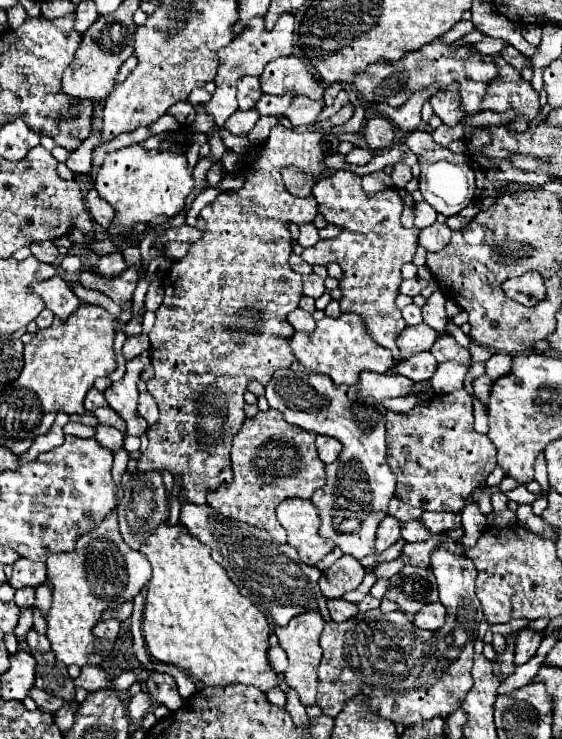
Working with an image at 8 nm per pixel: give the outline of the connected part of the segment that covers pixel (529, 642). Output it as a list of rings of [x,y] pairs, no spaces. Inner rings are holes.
[[[521,631],[517,635],[517,641],[515,641],[515,665],[523,665],[531,659],[531,655],[535,655],[539,643],[541,643],[541,637],[543,633],[539,631]]]

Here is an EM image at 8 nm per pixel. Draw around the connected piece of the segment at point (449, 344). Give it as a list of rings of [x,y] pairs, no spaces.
[[[443,335],[437,337],[437,341],[431,347],[433,357],[437,359],[437,363],[443,361],[459,361],[459,363],[469,363],[469,351],[459,347],[457,341],[451,335]]]

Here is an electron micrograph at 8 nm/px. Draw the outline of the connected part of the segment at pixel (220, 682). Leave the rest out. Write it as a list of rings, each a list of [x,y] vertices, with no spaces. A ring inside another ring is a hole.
[[[167,523],[159,525],[159,529],[141,545],[139,549],[153,567],[153,577],[147,587],[147,601],[143,611],[143,637],[149,653],[161,661],[187,671],[193,679],[207,687],[227,687],[233,683],[253,685],[261,691],[271,691],[279,687],[279,673],[271,667],[267,657],[269,651],[269,621],[265,613],[251,603],[251,599],[243,597],[233,581],[227,577],[223,567],[211,559],[205,545],[199,545],[195,537],[187,533],[187,529],[179,529],[179,525],[169,527]]]

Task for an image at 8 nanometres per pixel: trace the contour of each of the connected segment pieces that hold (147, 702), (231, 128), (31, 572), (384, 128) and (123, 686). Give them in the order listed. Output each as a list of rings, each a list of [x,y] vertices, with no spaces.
[[[141,691],[141,693],[137,693],[137,695],[129,701],[127,713],[129,713],[131,721],[139,723],[139,721],[143,719],[143,715],[149,713],[149,707],[151,707],[151,699],[149,699],[149,695],[147,695],[145,691]]]
[[[255,109],[235,111],[235,113],[227,119],[225,129],[227,129],[229,133],[233,133],[233,135],[247,135],[247,133],[253,129],[253,125],[257,123],[257,119],[259,119],[259,113],[257,113]]]
[[[19,559],[13,563],[13,575],[9,579],[9,585],[19,589],[19,587],[39,587],[47,577],[45,563],[35,563],[29,559]]]
[[[373,117],[373,119],[367,121],[363,137],[373,151],[381,151],[381,149],[387,149],[393,143],[395,129],[385,117]]]
[[[125,671],[125,673],[117,675],[117,677],[113,677],[111,689],[115,689],[115,691],[127,691],[133,683],[135,683],[135,675],[131,671]]]

